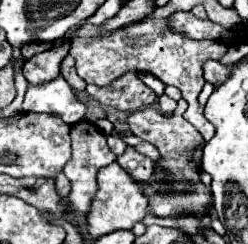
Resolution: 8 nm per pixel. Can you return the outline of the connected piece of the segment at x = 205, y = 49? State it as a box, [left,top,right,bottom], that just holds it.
[70,17,226,141]

